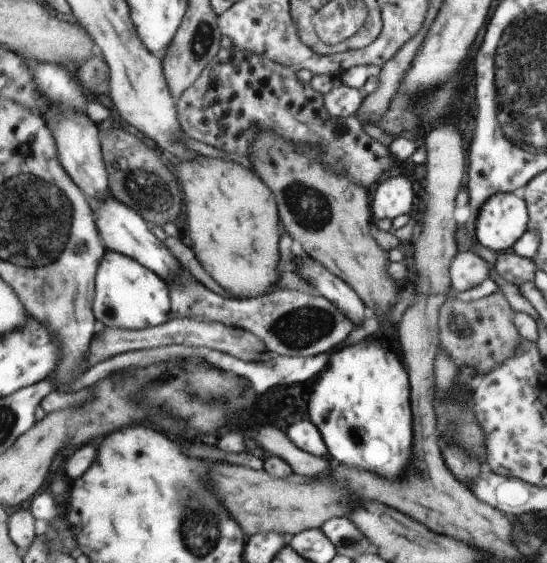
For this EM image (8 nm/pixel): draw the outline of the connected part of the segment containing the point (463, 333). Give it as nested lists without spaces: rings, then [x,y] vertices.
[[[499,290],[480,300],[468,302],[460,302],[448,294],[437,310],[436,322],[441,348],[455,362],[474,364],[482,376],[488,374],[495,366],[502,365],[508,358],[512,358],[523,341],[516,328],[512,326],[512,310]]]

